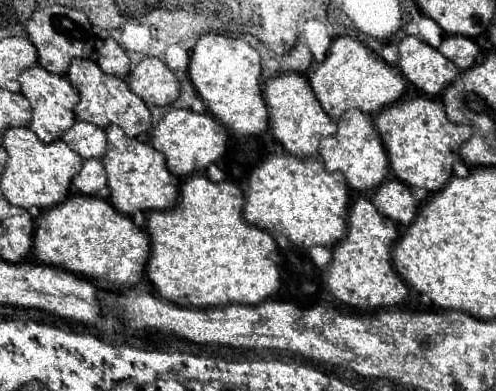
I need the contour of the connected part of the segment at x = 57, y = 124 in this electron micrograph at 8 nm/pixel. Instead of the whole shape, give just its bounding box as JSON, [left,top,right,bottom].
[19,64,77,142]

